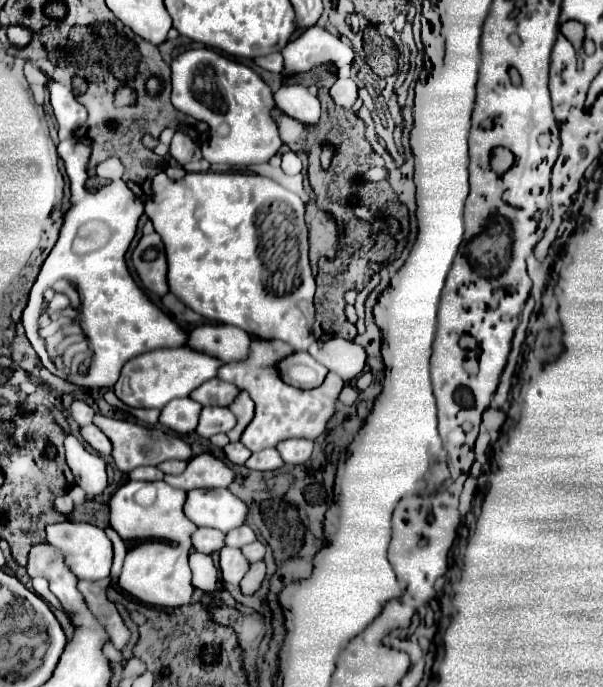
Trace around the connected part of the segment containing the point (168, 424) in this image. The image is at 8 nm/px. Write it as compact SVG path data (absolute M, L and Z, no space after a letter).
M177 398L161 410L159 424L163 424L165 428L177 434L191 434L197 428L201 408L203 406L191 398Z

